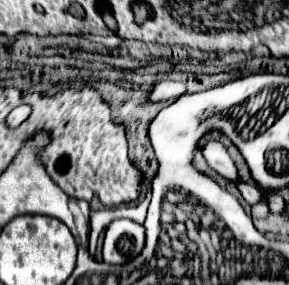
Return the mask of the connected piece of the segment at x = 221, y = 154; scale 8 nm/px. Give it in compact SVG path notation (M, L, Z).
M209 140L209 142L205 142L205 144L201 146L201 154L203 154L203 158L207 160L207 164L209 164L217 174L221 174L223 178L233 180L233 182L239 180L237 168L235 168L233 160L229 158L227 148L225 148L219 140Z

